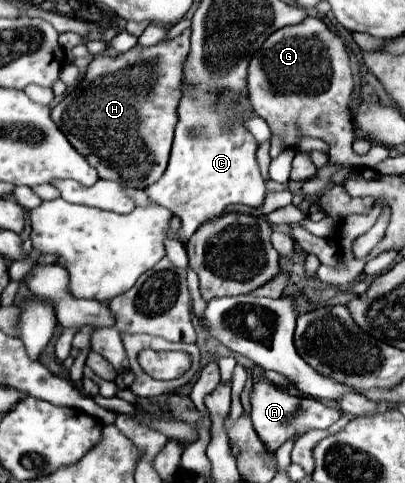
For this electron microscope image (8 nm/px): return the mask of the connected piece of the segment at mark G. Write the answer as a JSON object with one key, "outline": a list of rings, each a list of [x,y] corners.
{"outline":[[[308,17],[298,25],[288,25],[272,33],[252,55],[248,65],[248,99],[252,109],[268,121],[274,135],[284,139],[286,149],[294,149],[300,137],[318,137],[330,143],[332,151],[328,157],[334,165],[374,169],[388,157],[389,149],[376,143],[364,155],[354,153],[352,93],[354,77],[346,45],[316,17]]]}

